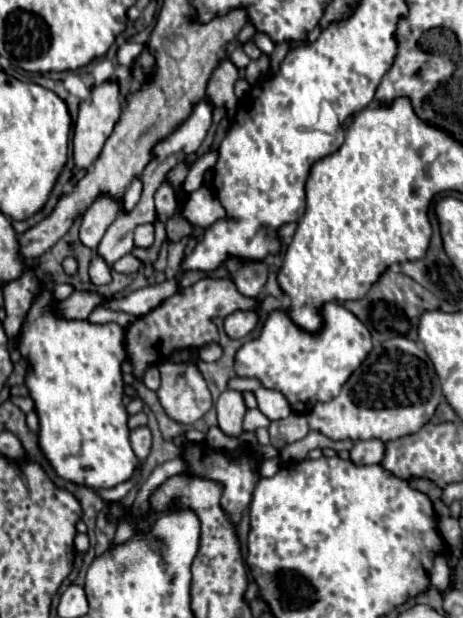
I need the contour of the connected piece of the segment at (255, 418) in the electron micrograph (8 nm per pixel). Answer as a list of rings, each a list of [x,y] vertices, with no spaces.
[[[258,408],[247,409],[243,419],[243,431],[254,432],[260,427],[267,427],[270,420]]]

